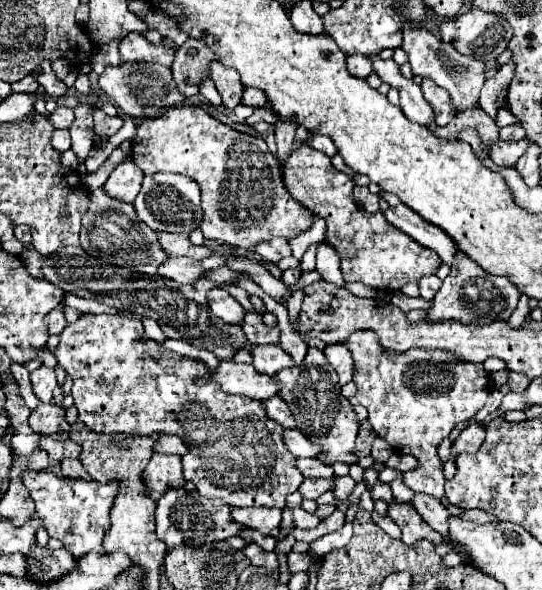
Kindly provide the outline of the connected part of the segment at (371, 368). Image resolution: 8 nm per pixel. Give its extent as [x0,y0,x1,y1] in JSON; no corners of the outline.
[342,329,488,499]

